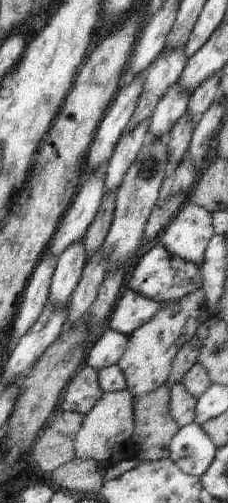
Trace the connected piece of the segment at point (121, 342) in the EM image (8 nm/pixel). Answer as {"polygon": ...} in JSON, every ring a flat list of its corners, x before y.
{"polygon":[[107,330,101,338,90,347,85,361,89,367,99,371,112,365,118,365,125,353,128,335,123,335,115,330]]}

